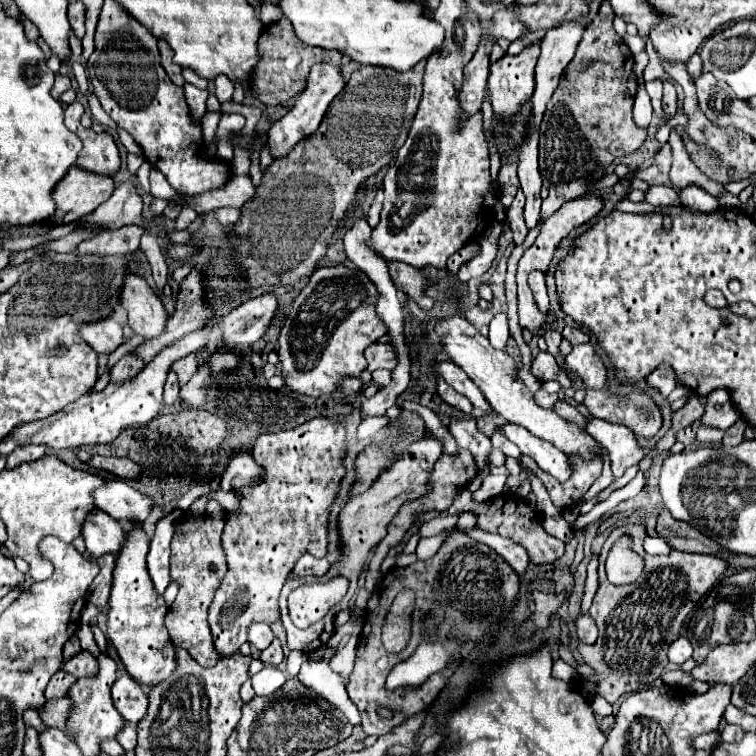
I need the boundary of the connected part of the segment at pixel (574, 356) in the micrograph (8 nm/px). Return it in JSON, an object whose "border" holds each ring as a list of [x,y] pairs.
{"border":[[[591,344],[573,346],[571,354],[565,358],[563,372],[573,372],[579,376],[589,390],[601,390],[605,386],[605,366],[601,358],[595,354]]]}

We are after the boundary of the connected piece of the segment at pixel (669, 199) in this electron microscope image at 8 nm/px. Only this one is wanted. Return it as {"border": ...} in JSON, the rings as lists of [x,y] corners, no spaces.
{"border":[[[649,186],[645,192],[645,202],[653,206],[663,206],[663,204],[681,204],[677,190],[669,186]]]}

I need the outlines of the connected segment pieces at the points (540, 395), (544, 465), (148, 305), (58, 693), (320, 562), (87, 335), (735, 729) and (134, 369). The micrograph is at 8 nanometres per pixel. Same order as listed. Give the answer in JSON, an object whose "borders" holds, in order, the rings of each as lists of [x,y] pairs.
{"borders":[[[[539,390],[539,392],[535,392],[535,400],[537,400],[537,404],[539,404],[541,408],[553,410],[553,406],[555,406],[555,402],[557,402],[557,394],[547,394],[545,390]]],[[[505,422],[501,426],[501,432],[519,446],[521,454],[531,456],[541,470],[549,472],[551,476],[555,476],[557,480],[565,482],[571,476],[571,466],[569,466],[569,458],[559,450],[553,448],[553,444],[549,444],[547,440],[541,440],[537,436],[533,436],[527,428],[521,428],[517,424],[509,424]]],[[[129,272],[125,288],[121,288],[121,306],[129,312],[129,326],[135,334],[145,340],[163,332],[169,314],[163,308],[163,302],[151,290],[145,278]]],[[[59,670],[57,674],[53,674],[51,682],[47,684],[47,688],[45,688],[45,698],[55,700],[55,698],[65,696],[65,694],[67,694],[67,688],[69,688],[73,682],[75,682],[75,678],[73,678],[71,674]]],[[[305,554],[293,568],[293,572],[299,574],[299,576],[307,576],[307,574],[321,576],[327,570],[329,570],[329,560],[327,558],[315,558],[315,556],[309,556],[309,554]]],[[[111,316],[105,320],[95,320],[93,324],[81,324],[79,332],[81,338],[95,352],[113,352],[121,344],[121,336],[123,336],[121,326]]],[[[727,724],[723,734],[721,734],[723,742],[741,742],[743,736],[745,736],[745,732],[739,726],[731,726],[731,724]]],[[[123,356],[111,368],[111,382],[125,382],[125,380],[137,376],[137,372],[141,372],[141,368],[143,368],[143,360],[133,358],[133,356]]]]}

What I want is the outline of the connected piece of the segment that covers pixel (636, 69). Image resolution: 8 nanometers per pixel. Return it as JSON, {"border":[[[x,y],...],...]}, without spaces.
{"border":[[[646,51],[634,56],[634,66],[632,71],[636,76],[639,85],[644,85],[643,72],[648,62],[649,57]]]}

